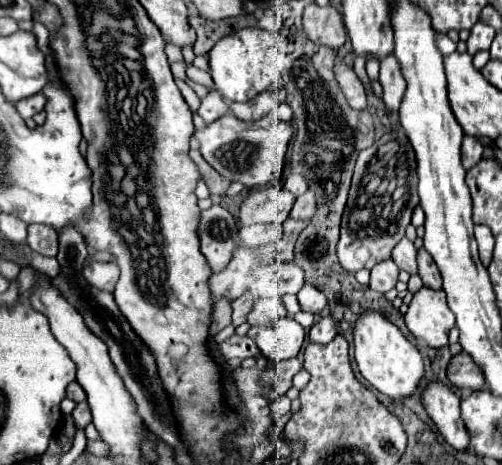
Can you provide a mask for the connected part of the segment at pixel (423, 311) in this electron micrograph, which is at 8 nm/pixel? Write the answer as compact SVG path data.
M423 287L409 303L405 325L409 333L427 347L445 347L449 343L449 329L455 327L455 315L447 307L445 293Z

